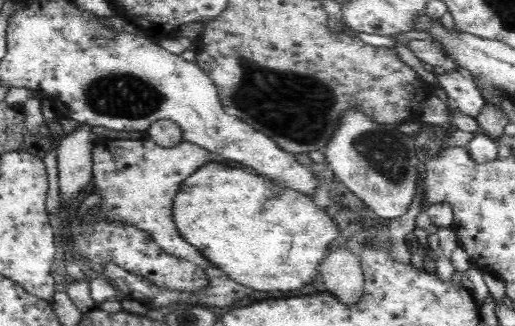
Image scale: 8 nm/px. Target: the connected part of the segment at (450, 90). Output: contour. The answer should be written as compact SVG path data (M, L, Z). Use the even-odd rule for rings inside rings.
M460 69L449 70L439 74L437 85L445 90L448 100L446 106L448 111L457 111L469 117L477 117L483 107L485 107L485 98L480 89L474 84L471 75L464 73Z

